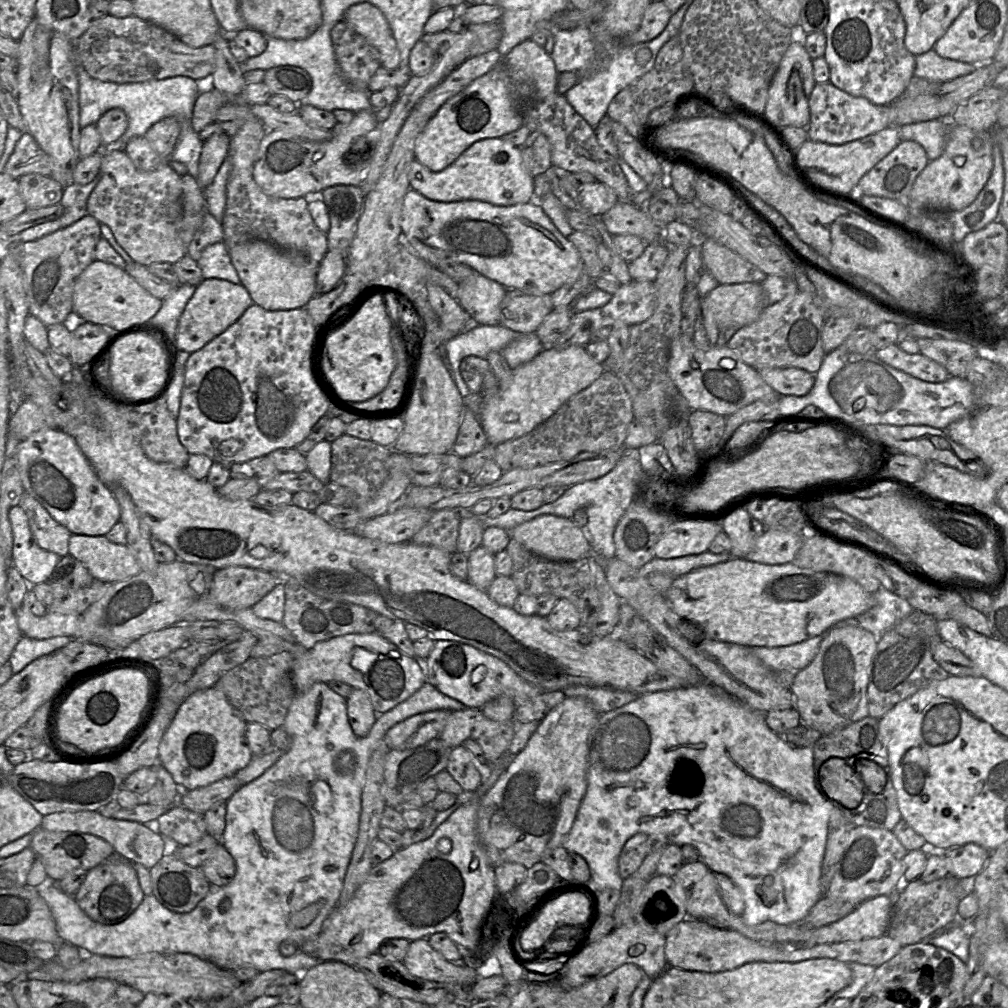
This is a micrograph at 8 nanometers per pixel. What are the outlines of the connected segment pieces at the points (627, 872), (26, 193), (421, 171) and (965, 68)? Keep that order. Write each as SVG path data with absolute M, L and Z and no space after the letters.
M639 832L624 844L618 859L620 876L625 879L633 875L655 844L650 835Z
M26 174L18 179L27 209L40 209L60 204L64 188L50 176Z
M486 138L473 143L450 166L433 172L416 159L408 174L410 188L439 202L478 200L497 206L529 203L534 193L533 177L526 170L519 147L501 138Z
M933 49L915 56L914 76L935 83L944 83L972 73L978 65L939 56Z

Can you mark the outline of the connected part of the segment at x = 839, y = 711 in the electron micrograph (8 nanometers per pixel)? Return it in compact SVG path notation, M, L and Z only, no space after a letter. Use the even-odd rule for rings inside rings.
M848 626L829 633L813 661L795 673L790 689L802 724L823 736L869 717L867 689L876 648L874 635L861 627Z

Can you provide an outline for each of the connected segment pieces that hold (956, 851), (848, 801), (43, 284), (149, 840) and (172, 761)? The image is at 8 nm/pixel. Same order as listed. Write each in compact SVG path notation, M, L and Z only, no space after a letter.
M976 843L954 847L944 853L949 876L975 877L986 865L990 851Z
M830 758L823 763L818 786L825 797L848 809L858 807L863 798L862 780L842 758Z
M86 215L74 224L36 241L19 242L14 246L13 255L24 273L29 312L47 327L63 324L73 311L75 282L95 260L95 247L101 238L100 223Z
M106 810L58 812L43 817L41 828L48 831L71 831L89 833L109 842L115 853L133 863L139 863L151 869L168 853L168 841L157 831L154 824L118 820L106 814Z
M215 686L198 690L180 706L159 747L158 764L172 775L184 791L208 786L235 776L252 760L246 738L247 722Z

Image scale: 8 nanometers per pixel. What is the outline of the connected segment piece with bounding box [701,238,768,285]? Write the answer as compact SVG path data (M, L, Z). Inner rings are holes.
M701 238L702 259L718 284L762 283L765 274L738 253L710 238Z

